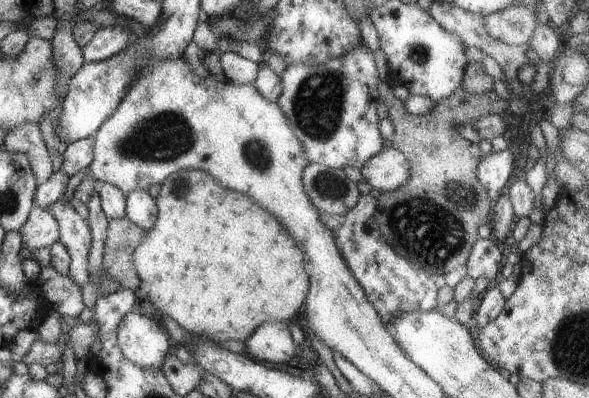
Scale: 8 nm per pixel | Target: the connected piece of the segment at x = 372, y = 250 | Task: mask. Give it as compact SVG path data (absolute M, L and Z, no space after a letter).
M361 195L359 201L348 213L340 216L324 213L321 214L320 219L328 230L332 231L346 265L352 269L352 275L366 291L368 301L374 305L382 323L387 327L390 319L394 315L400 315L402 311L410 313L412 309L436 310L439 290L435 281L436 277L410 265L382 239L376 225L376 207L378 203L374 197Z

